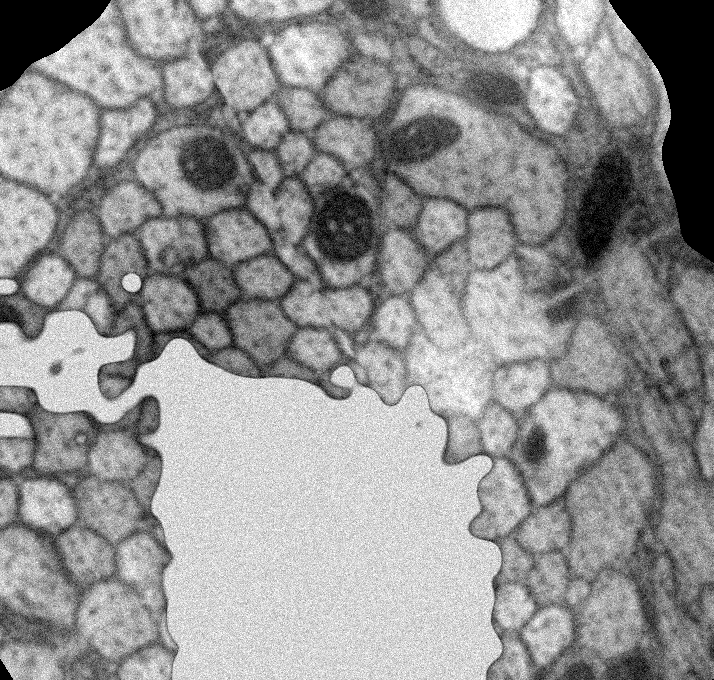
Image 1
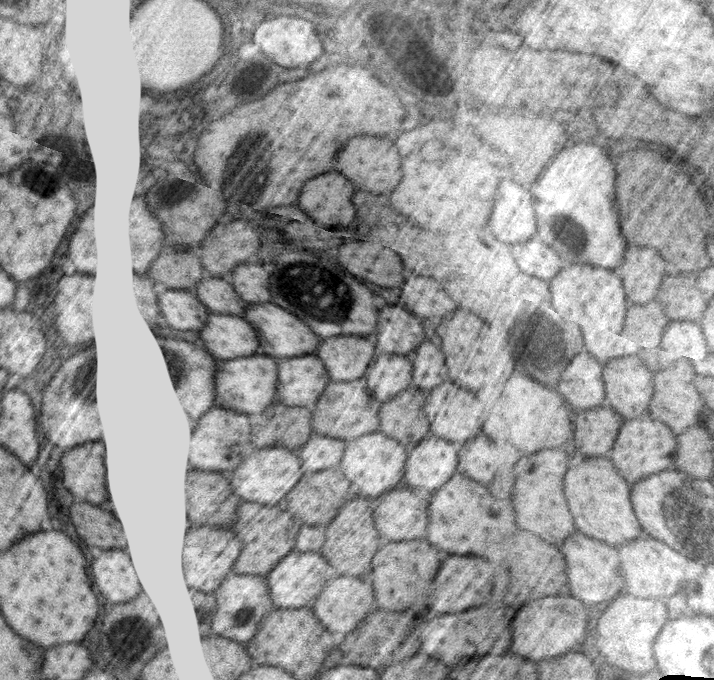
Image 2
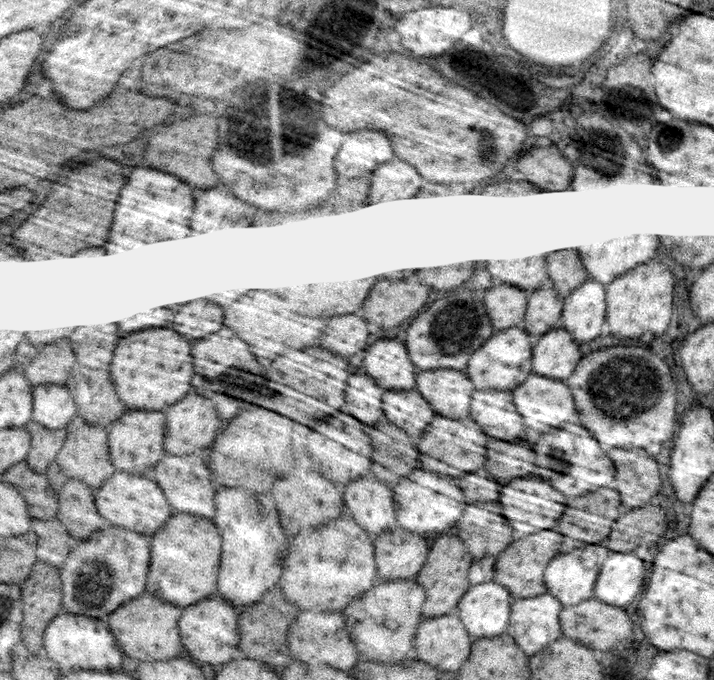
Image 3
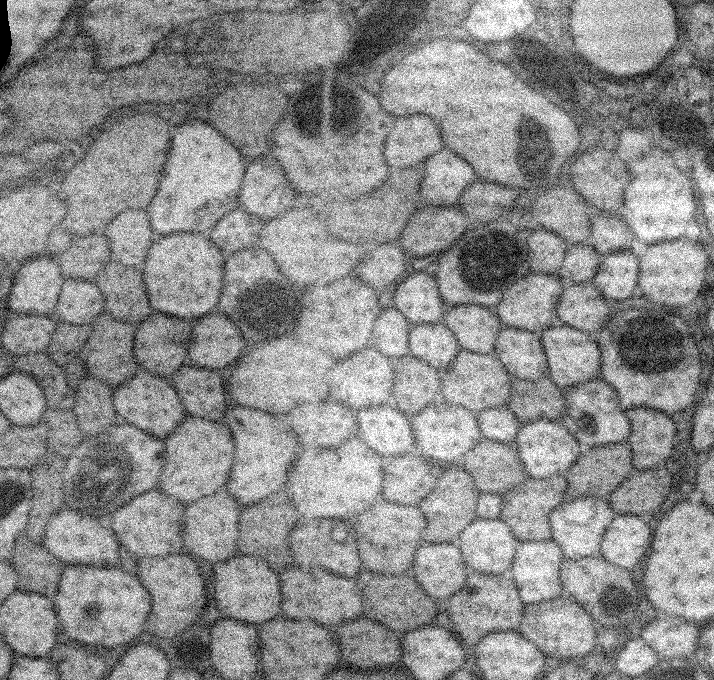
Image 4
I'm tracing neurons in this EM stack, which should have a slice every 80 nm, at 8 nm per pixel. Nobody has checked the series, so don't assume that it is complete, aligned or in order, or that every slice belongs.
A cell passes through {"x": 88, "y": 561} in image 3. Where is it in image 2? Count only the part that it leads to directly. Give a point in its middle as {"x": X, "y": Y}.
{"x": 691, "y": 515}

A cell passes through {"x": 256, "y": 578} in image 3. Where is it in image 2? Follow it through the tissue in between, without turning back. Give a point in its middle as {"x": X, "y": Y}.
{"x": 539, "y": 489}

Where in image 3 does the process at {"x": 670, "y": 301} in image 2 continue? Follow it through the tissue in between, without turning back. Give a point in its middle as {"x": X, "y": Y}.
{"x": 51, "y": 362}

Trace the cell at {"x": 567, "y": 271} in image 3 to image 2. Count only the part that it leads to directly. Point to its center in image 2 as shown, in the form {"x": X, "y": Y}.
{"x": 173, "y": 272}

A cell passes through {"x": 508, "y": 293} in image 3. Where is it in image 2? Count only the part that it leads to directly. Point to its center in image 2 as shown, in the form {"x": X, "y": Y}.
{"x": 250, "y": 281}

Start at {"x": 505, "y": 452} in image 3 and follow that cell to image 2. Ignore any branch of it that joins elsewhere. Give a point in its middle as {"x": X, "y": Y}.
{"x": 279, "y": 426}

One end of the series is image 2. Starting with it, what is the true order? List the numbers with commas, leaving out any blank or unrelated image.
2, 1, 4, 3

